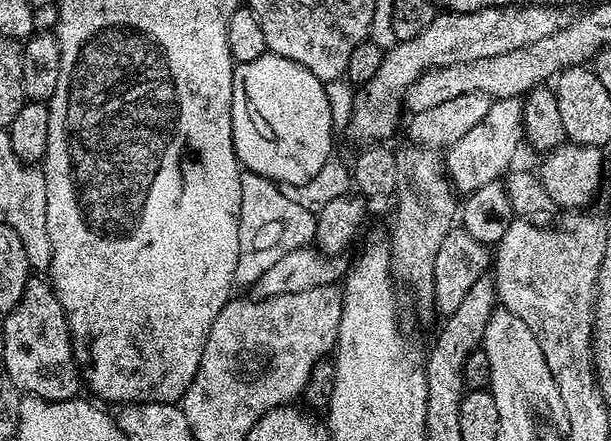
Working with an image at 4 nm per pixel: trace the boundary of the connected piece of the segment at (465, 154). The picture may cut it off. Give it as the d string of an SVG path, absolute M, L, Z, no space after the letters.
M498 99L491 102L488 106L488 112L486 117L482 117L482 121L478 121L478 125L474 125L474 129L470 129L465 133L458 141L454 141L454 145L447 148L446 154L443 156L444 166L446 168L446 174L455 190L457 192L464 191L463 193L471 193L482 189L482 185L490 185L491 183L503 180L507 176L510 168L513 166L512 158L516 155L516 150L519 149L520 143L522 147L522 140L524 139L524 104L520 99Z

